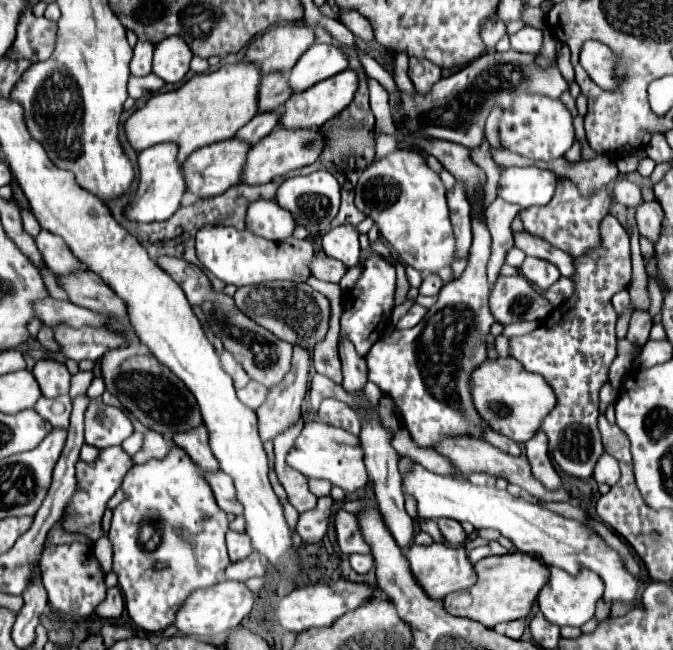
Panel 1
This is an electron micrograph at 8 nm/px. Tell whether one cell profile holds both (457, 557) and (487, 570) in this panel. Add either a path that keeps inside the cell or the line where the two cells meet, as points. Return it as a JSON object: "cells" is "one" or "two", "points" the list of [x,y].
{"cells":"two","points":[[443,599],[450,593],[469,589],[472,585],[476,584],[478,572],[476,571],[475,564]]}

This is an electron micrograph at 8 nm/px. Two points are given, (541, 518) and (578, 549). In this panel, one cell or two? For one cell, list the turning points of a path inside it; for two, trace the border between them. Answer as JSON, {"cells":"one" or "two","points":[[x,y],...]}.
{"cells":"one","points":[[578,548]]}

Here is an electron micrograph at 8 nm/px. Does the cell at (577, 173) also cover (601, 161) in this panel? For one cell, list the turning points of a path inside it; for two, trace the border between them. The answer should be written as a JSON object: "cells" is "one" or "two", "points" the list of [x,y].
{"cells":"one","points":[[590,170]]}

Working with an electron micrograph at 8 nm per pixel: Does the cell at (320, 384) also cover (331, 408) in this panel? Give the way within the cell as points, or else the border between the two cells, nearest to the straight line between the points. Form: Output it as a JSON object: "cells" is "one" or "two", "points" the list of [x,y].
{"cells":"two","points":[[317,412],[319,410],[321,402],[324,399],[327,399],[328,397],[333,397],[339,399],[340,401],[344,400],[349,406],[352,406]]}

